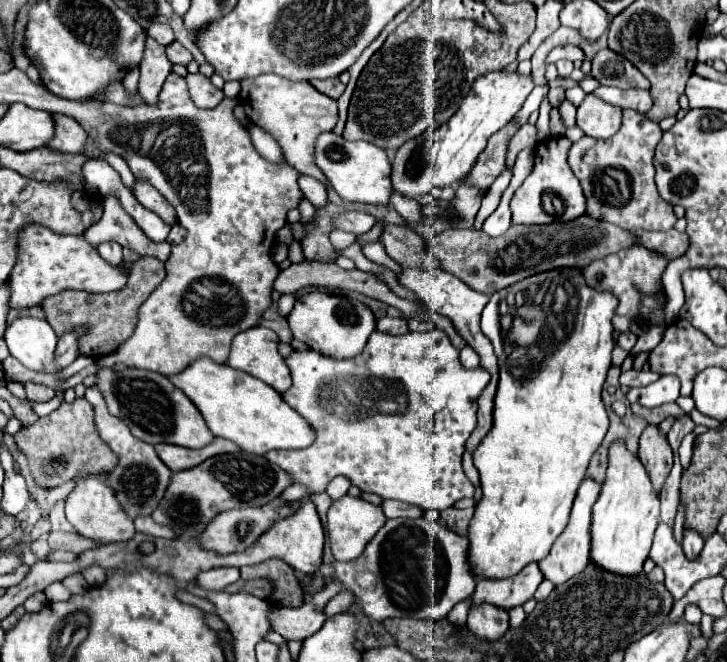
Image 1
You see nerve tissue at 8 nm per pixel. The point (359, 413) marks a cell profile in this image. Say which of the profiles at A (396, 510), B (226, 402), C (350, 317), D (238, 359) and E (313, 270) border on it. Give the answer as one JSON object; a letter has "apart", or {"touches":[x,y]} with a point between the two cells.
{"A":{"touches":[406,502]},"B":{"touches":[305,419]},"C":{"touches":[343,359]},"D":{"touches":[290,376]},"E":{"touches":[448,338]}}

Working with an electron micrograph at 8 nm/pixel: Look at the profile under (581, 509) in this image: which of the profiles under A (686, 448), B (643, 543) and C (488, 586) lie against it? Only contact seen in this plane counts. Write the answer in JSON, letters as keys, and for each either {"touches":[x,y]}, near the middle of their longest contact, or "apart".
{"A":"apart","B":{"touches":[591,522]},"C":{"touches":[540,570]}}

